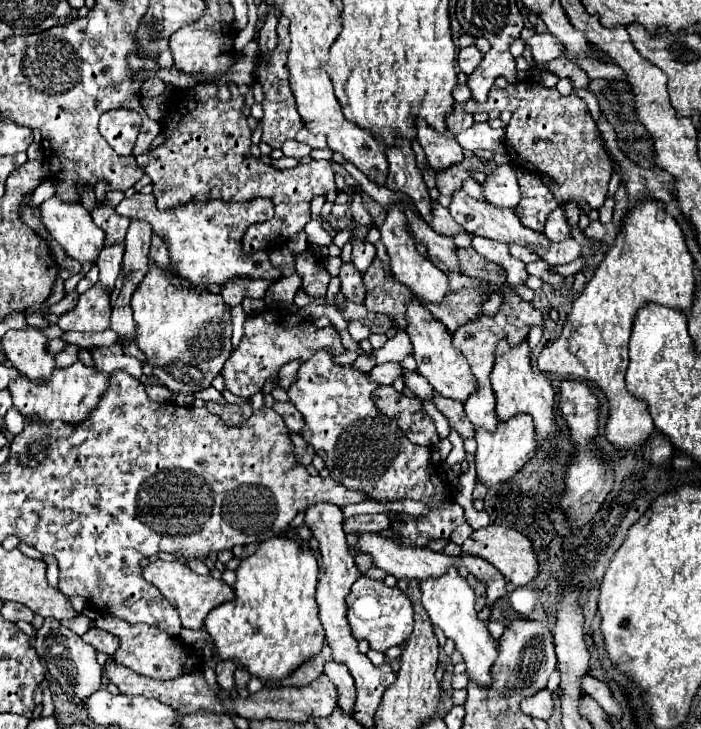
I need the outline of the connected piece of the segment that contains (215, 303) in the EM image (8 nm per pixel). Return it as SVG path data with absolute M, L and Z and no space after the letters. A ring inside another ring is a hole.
M149 260L147 274L145 278L137 284L133 296L131 296L131 308L133 316L139 324L137 328L137 346L145 352L147 362L153 364L153 374L159 376L165 386L171 392L183 392L183 394L193 394L199 392L207 386L211 386L213 378L221 372L225 360L231 356L231 308L223 302L221 294L209 292L205 286L195 286L189 282L189 286L175 286L171 282L173 270L159 268L153 260Z

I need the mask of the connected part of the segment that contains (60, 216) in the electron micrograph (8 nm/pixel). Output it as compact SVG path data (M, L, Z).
M51 196L41 204L41 222L49 230L49 234L63 246L67 256L79 260L79 262L95 262L99 256L99 250L105 242L103 230L93 224L89 212L79 202L63 202L59 196Z

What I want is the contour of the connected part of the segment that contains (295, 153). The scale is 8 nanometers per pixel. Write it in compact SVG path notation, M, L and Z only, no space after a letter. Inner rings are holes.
M289 140L289 142L285 142L285 144L281 146L281 150L283 150L285 156L297 158L297 160L301 160L303 156L309 156L309 152L311 152L309 146L305 146L305 144L297 142L297 140Z

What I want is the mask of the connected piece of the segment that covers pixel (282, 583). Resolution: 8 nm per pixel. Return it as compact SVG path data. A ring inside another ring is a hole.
M285 536L261 542L235 570L235 598L219 604L205 618L219 658L233 660L263 682L277 682L289 676L297 664L315 656L323 648L323 628L315 602L317 572L317 560L307 544Z

